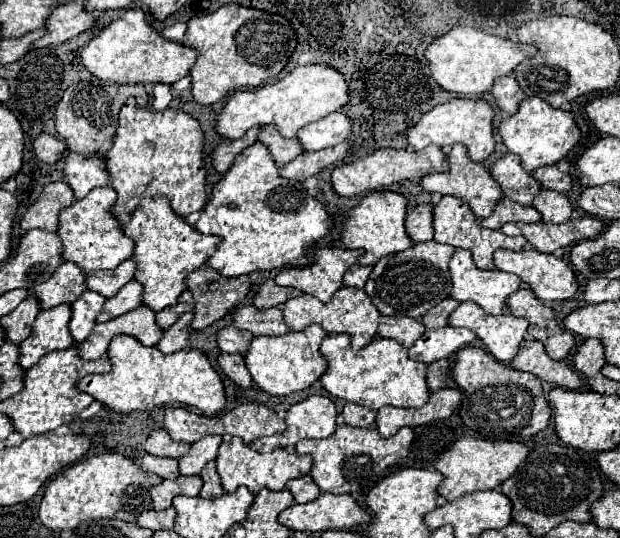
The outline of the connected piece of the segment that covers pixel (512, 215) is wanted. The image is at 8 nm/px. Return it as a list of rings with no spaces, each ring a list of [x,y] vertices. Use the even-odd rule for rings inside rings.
[[[500,198],[494,206],[494,212],[488,218],[480,220],[480,226],[498,230],[506,222],[540,222],[540,214],[530,206],[522,206],[508,198]]]

